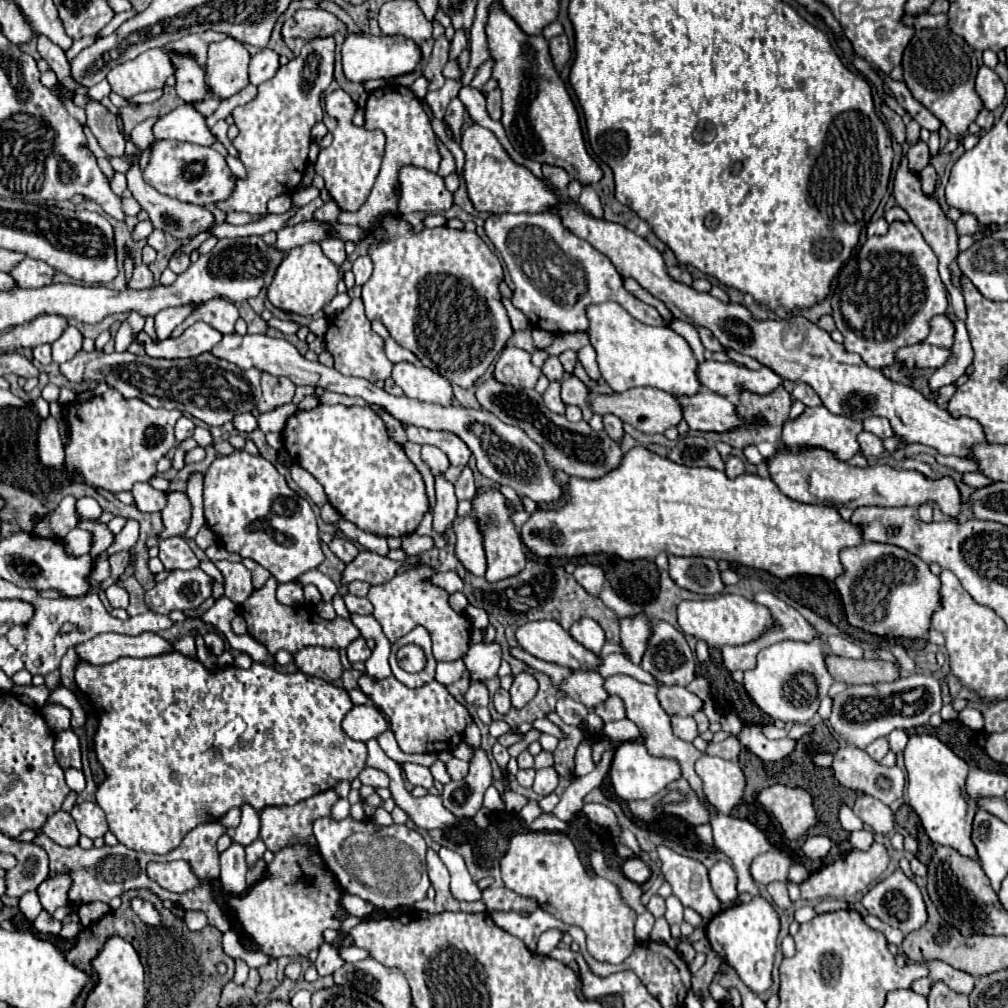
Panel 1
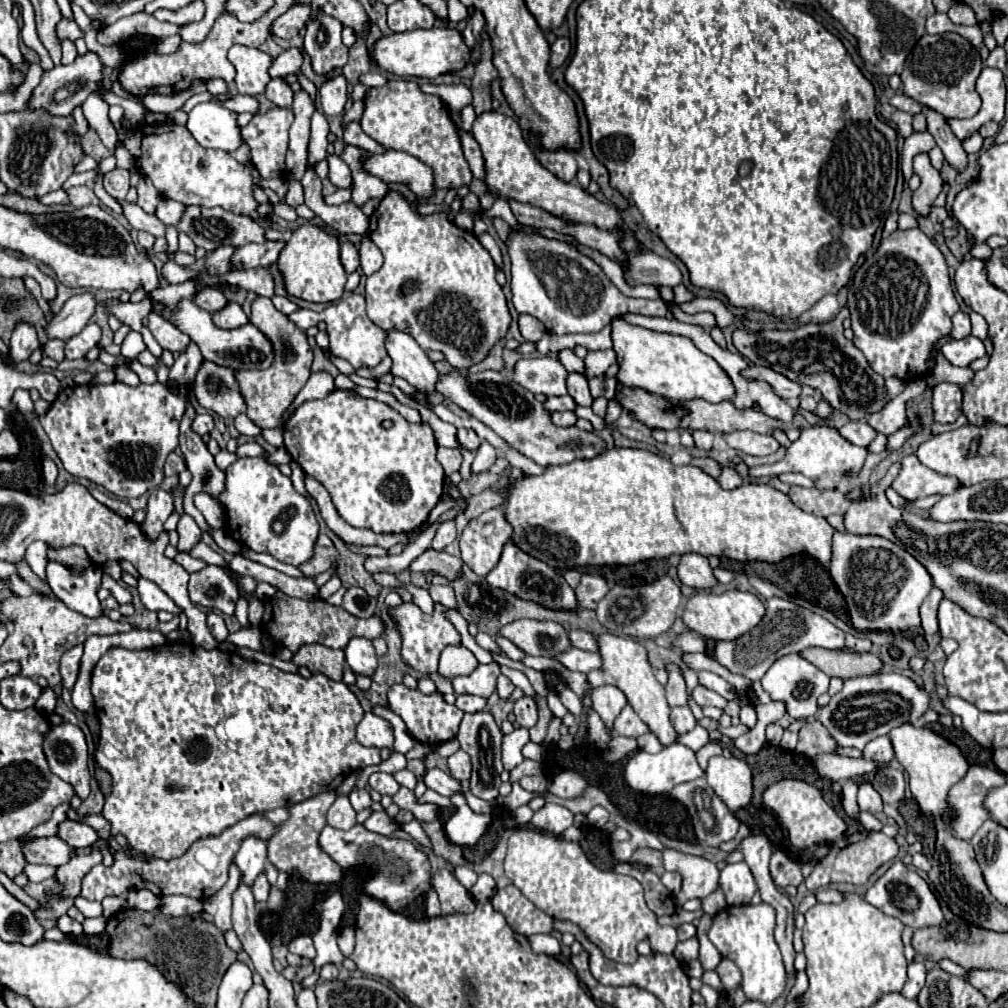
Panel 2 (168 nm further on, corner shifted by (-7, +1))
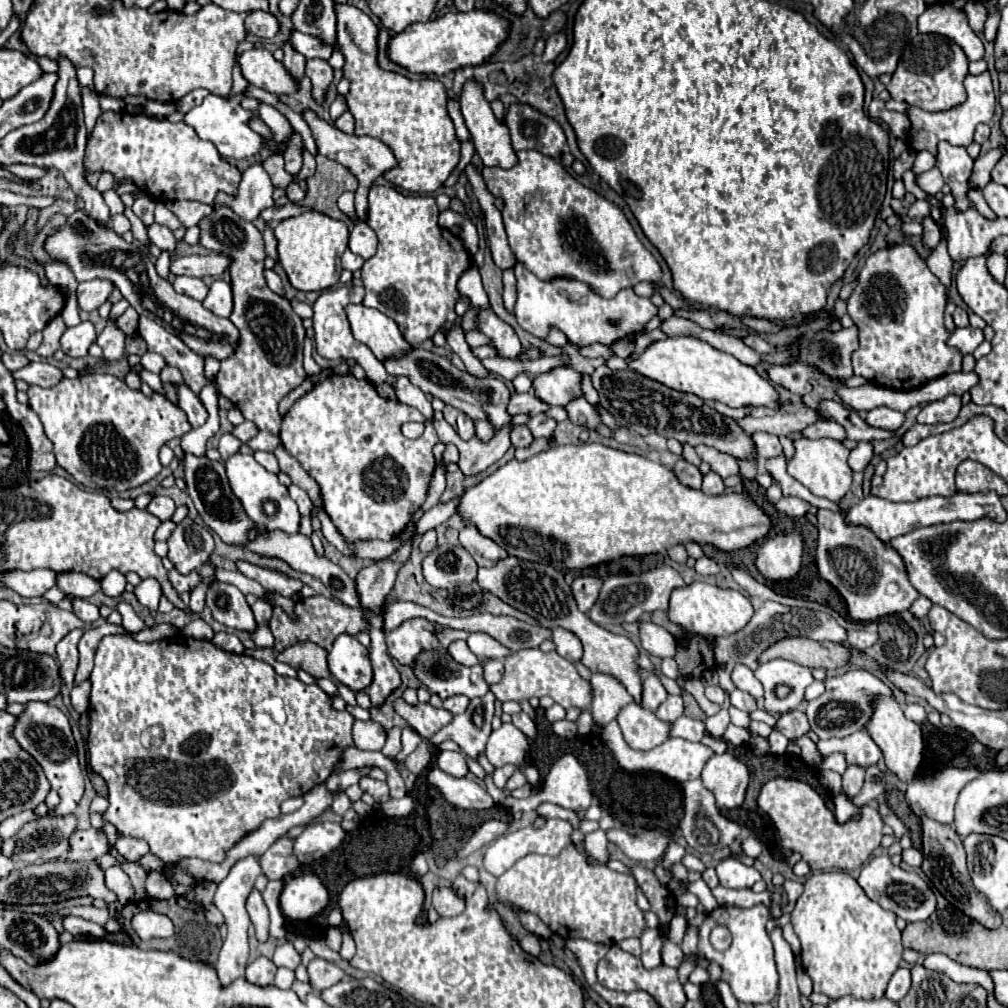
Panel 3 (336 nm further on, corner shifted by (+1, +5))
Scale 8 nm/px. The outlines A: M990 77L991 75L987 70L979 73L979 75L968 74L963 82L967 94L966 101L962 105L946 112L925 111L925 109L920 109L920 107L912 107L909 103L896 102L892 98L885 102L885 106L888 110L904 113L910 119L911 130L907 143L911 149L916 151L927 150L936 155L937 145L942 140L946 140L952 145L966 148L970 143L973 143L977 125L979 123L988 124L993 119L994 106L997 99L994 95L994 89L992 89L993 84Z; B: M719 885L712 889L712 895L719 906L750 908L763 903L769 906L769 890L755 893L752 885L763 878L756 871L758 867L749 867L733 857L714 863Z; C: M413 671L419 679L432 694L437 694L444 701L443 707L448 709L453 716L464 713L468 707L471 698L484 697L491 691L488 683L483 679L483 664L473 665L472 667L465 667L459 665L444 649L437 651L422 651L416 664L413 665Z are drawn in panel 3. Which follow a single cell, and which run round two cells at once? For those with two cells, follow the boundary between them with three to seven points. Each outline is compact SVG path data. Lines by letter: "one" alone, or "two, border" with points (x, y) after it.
A: one
B: two, border (719, 885), (737, 889), (750, 888)
C: two, border (470, 698), (465, 694), (454, 694), (443, 700)

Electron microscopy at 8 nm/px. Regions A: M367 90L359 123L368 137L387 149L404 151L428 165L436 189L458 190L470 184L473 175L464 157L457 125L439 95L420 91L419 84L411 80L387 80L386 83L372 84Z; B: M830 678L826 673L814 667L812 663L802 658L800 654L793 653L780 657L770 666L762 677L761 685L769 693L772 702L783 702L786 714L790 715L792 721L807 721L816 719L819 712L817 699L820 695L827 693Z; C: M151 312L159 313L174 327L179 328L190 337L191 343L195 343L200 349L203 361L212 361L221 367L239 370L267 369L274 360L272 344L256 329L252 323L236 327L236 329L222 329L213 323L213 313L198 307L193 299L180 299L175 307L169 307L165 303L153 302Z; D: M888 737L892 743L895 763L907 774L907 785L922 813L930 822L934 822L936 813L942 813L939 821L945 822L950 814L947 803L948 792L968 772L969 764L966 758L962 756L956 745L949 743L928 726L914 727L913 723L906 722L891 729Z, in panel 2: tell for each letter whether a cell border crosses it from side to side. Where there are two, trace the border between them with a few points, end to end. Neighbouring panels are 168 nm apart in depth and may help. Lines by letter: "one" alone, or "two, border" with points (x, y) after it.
A: one
B: one
C: one
D: one

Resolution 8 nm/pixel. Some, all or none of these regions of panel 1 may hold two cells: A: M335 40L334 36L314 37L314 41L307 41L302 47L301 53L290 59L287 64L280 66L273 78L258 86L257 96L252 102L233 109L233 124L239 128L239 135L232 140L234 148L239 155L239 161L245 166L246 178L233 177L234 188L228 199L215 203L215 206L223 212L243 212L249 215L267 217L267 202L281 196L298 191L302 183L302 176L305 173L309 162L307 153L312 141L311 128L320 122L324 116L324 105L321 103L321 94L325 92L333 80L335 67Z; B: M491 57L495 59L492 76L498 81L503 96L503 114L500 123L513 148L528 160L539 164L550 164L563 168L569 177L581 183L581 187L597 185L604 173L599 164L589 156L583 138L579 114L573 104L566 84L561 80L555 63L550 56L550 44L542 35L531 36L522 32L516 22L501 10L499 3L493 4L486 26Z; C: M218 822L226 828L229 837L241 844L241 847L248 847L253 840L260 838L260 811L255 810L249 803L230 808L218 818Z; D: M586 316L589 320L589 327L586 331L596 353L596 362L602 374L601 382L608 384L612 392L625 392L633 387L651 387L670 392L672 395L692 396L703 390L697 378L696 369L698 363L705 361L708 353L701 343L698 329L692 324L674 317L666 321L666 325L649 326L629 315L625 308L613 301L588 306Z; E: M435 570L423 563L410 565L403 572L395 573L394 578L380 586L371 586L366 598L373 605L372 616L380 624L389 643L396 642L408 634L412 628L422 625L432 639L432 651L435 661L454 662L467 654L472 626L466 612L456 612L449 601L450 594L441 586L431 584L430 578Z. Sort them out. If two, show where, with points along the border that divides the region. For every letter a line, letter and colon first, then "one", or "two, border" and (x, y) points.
A: one
B: one
C: two, border (240, 807), (239, 823), (228, 831)
D: two, border (666, 325), (684, 339), (698, 362)
E: one

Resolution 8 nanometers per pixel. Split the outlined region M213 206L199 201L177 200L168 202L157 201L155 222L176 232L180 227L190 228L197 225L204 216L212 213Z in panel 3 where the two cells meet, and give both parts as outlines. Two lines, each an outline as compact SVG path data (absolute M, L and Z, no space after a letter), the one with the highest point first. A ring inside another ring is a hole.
M177 200L164 202L166 208L182 222L185 228L194 227L204 216L210 215L213 206L200 203L199 201Z
M157 201L154 216L155 222L168 227L170 231L176 232L176 230L180 229L180 227L183 227L180 219L178 219L178 217L176 217L172 211L166 208L164 202Z

